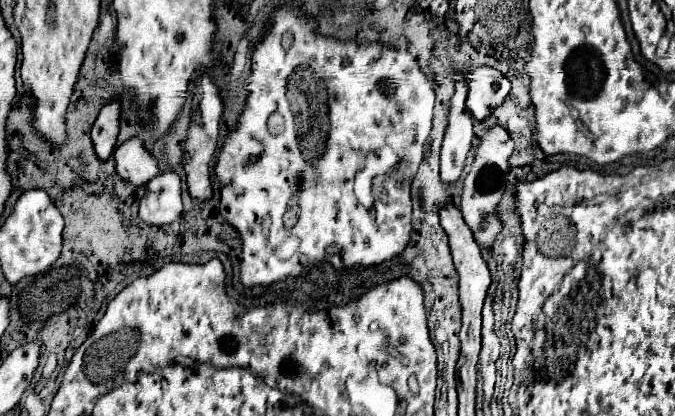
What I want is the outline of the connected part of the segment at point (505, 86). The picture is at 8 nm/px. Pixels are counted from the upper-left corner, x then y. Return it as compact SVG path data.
M482 66L482 68L474 68L468 78L472 78L468 82L468 98L466 98L466 112L482 122L490 116L490 112L494 108L498 108L510 92L510 82L508 78L504 78L498 70Z

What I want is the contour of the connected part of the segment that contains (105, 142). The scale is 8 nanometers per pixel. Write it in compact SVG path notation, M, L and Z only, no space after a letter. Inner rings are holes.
M112 102L100 110L100 114L92 126L92 144L94 144L96 156L100 158L100 162L106 162L110 158L112 148L116 144L118 114L120 114L120 106L118 106L118 102Z

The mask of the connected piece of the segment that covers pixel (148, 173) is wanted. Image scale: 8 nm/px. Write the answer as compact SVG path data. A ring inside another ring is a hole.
M136 138L118 146L112 156L116 162L116 176L134 188L146 186L158 174L154 156L144 150L142 142Z

